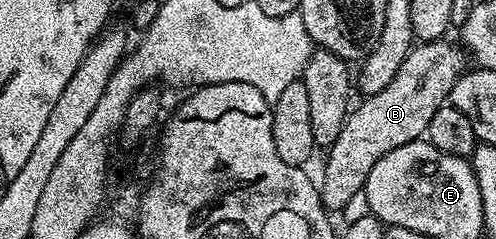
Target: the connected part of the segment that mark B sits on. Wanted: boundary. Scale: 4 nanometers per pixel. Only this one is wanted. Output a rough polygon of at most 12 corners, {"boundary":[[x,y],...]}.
{"boundary":[[417,42],[327,148],[329,213],[370,169],[427,136],[466,70],[465,48]]}

